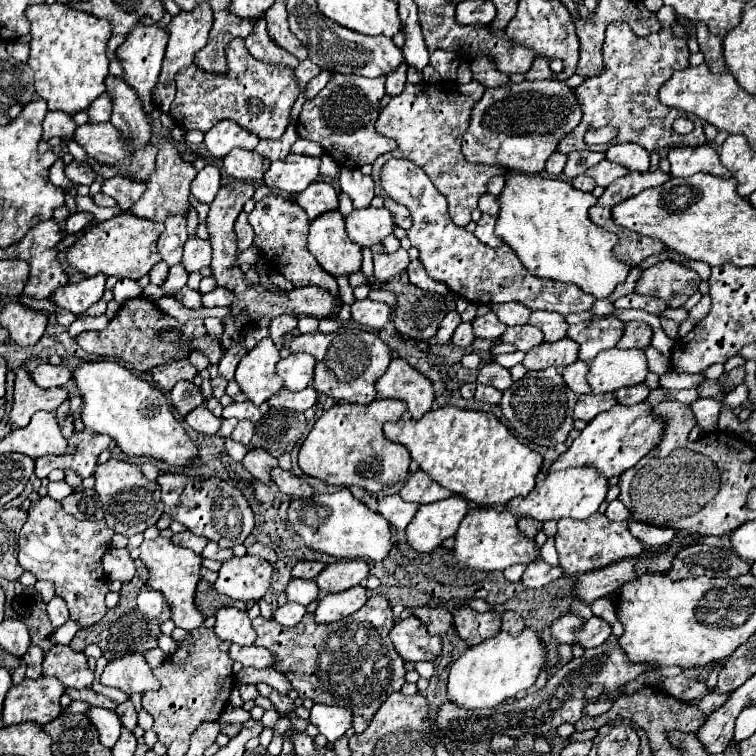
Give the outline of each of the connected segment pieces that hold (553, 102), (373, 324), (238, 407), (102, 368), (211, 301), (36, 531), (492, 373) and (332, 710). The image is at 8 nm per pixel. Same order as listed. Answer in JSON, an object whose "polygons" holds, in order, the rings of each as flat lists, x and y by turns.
{"polygons":[[[507,82,505,86,485,90,485,96,473,108,471,124,463,136,463,154,469,162,497,164,523,174,539,174,545,170,545,162,557,150,561,138,581,122,581,116,581,102,575,90,565,82]],[[367,298,367,300,357,300,351,306,351,314,353,314,353,320,357,324,369,326,373,330,381,330,381,328,385,328,391,310,387,308,387,304,373,302,373,300]],[[249,400,241,402,241,404,229,404,225,410,223,410,223,418,237,418,237,420,251,420,251,422,257,422,267,410,267,404,263,406,255,406,251,404]],[[85,362,81,364,75,374,73,374,81,398,83,398,83,424,85,428,99,432,99,434,107,434,111,440,115,440,115,444,119,446,119,450,131,458,153,458,153,460,163,460,169,466,189,466,197,456,197,444,187,436,185,428,175,420,167,398,163,392,159,392,155,386,151,386,149,382,137,378,133,372,129,372,127,368,123,368,117,362]],[[213,288,211,292,201,296,201,302,205,308,213,308,213,306,229,306,233,302,233,292,227,292,225,288]],[[45,496,31,504,29,518,19,534,19,564,33,572,37,580,55,582,57,596,61,596,71,612,71,620,79,624,79,628,89,628,97,620,101,620,107,612,105,594,109,592,105,572,101,568,101,558,107,552,113,530,101,522,93,520,77,520,69,516,59,502]],[[489,362,479,370,479,383,495,386,497,390,503,392,503,390,511,388,513,380,511,380,511,374,507,368,499,366,497,362]],[[315,704,311,708,311,718,309,720,333,744,337,738,341,738,351,728,353,712,349,712,349,708,341,708,341,706]]]}

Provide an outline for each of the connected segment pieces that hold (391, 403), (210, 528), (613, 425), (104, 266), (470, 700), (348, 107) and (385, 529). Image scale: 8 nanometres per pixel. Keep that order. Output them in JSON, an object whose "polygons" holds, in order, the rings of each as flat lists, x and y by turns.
{"polygons":[[[373,400,367,406,335,404,315,422,299,450,299,468,313,478,335,486,359,486,367,492,379,492,403,482,409,474,409,450,383,436,385,422,397,422,405,412,401,400]],[[161,474,157,482,161,486,165,512,173,520,185,524,193,534,205,536,207,540,217,542,221,548,233,548,237,544,243,544,245,538,251,534,253,512,241,490,231,482,223,482,219,478,209,478,203,482,199,478,189,478,183,474]],[[617,404,611,410,605,410,599,416,595,416,595,420,587,424,587,428,579,434,579,438,573,440,569,450,551,464,551,470,595,464,595,468,603,476,607,478,619,476,625,470,633,468,653,448,659,446,663,430,665,430,665,418,657,416,649,404,637,404,637,406]],[[123,212,121,216,115,216,107,222,89,226,87,234,69,248,65,260,69,266,77,268,85,276,105,274,105,276,139,280,161,260,157,252,157,238,161,232,163,232,163,222,151,222,131,216,129,212]],[[525,626,519,636,501,630,497,632,497,636,483,640,477,646,471,646,451,666,447,696,451,702,469,710,493,708,509,698,515,698,517,692,529,690,535,684,539,672,545,668,545,662,547,662,545,644,535,628]],[[333,74,327,86,313,100,303,104,303,110,297,120,297,134,301,138,321,144,325,152,341,166,357,168,363,164,373,164,381,154,393,152,397,148,397,144,391,138,385,138,375,130,375,120,381,112,379,102,383,96,385,76,365,78]],[[349,490,335,494,315,494,311,498,295,498,287,510,289,526,303,536,305,544,317,552,331,554,335,558,363,558,381,562,393,548,391,524,377,512,369,510,361,500,353,498]]]}

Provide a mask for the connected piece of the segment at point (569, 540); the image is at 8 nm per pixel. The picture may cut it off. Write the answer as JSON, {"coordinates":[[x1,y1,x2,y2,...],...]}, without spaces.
{"coordinates":[[595,512,587,520,573,520,573,518,561,518,559,530,555,536,555,546,559,552,559,564,569,576,585,574,591,570,601,570,617,560,623,558,639,558,643,556,649,546,641,544,631,532,629,532,629,520,625,522,611,522,605,514]]}

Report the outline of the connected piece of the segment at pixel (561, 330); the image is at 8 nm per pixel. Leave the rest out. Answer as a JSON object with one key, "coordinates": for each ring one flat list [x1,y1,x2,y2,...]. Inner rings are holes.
{"coordinates":[[535,310,529,316,529,324,537,326,543,332,543,338,547,342,557,342,561,338,565,338,565,332,569,328,569,324,565,322,565,318,557,312,543,312,543,310]]}

